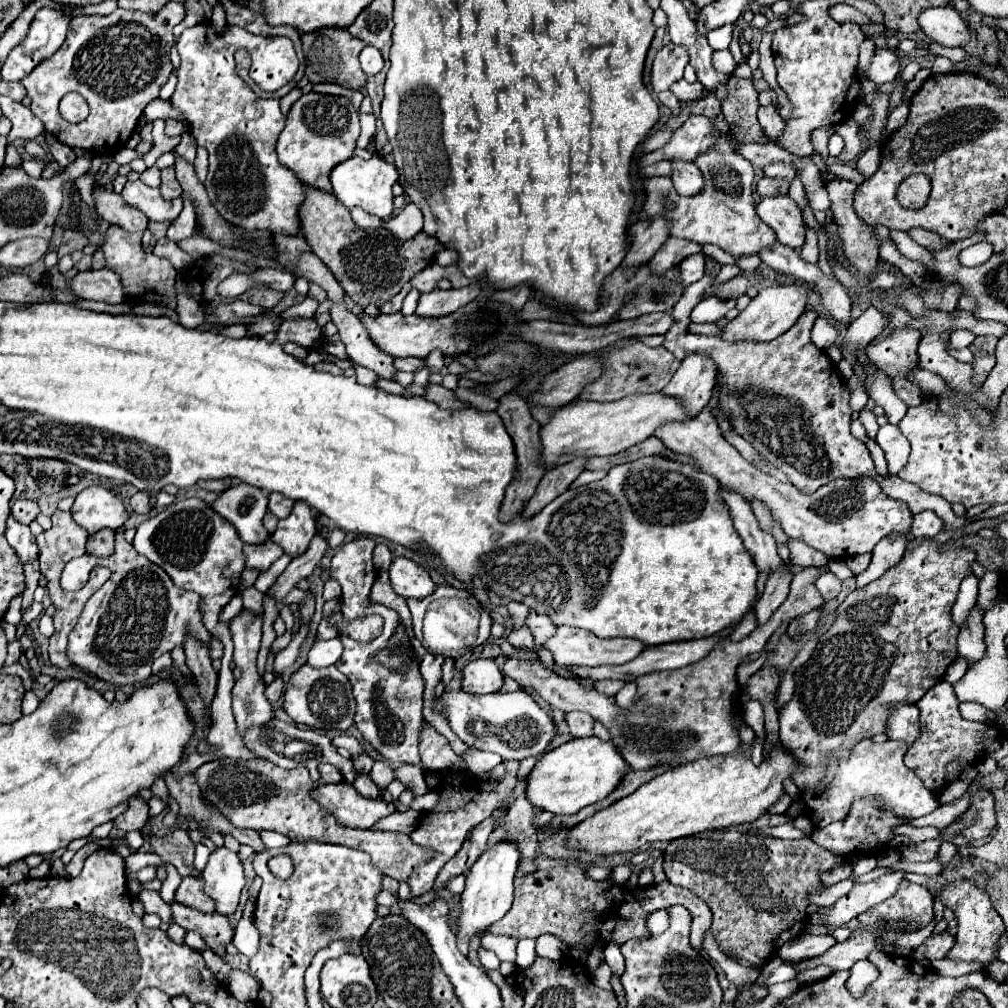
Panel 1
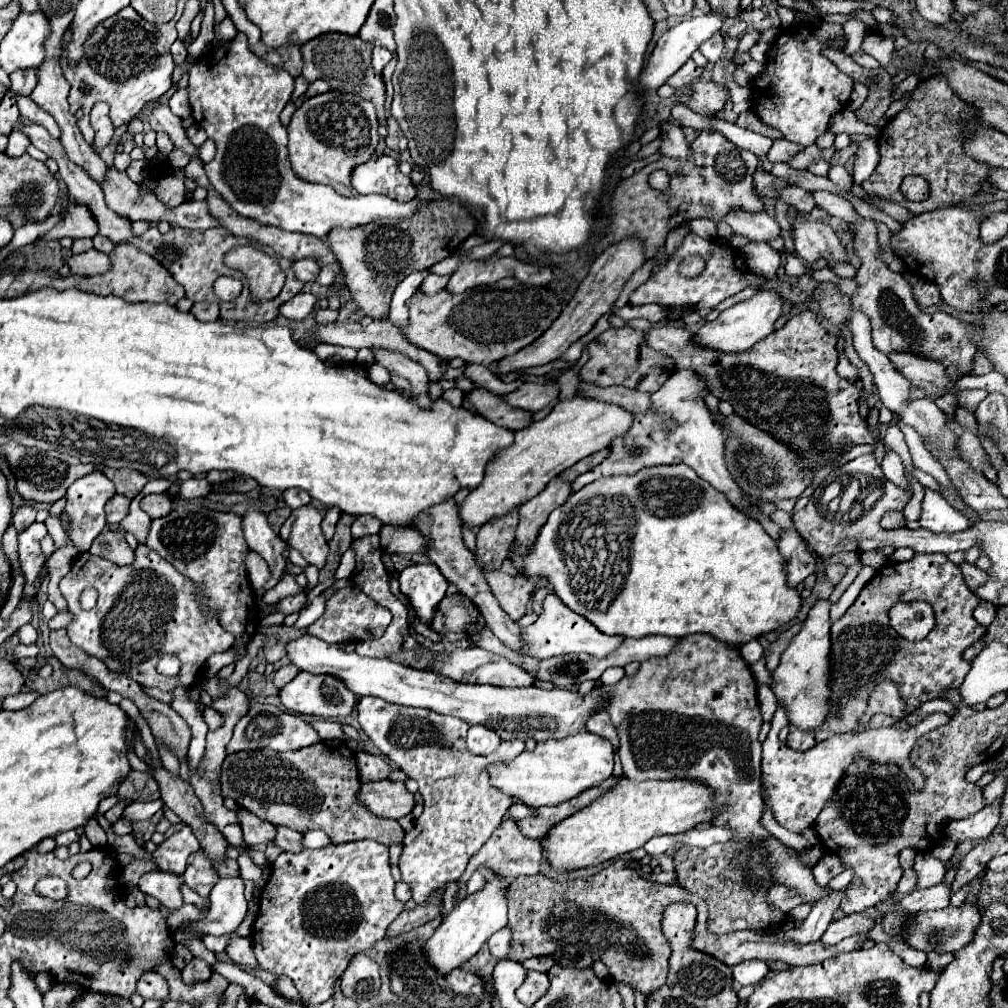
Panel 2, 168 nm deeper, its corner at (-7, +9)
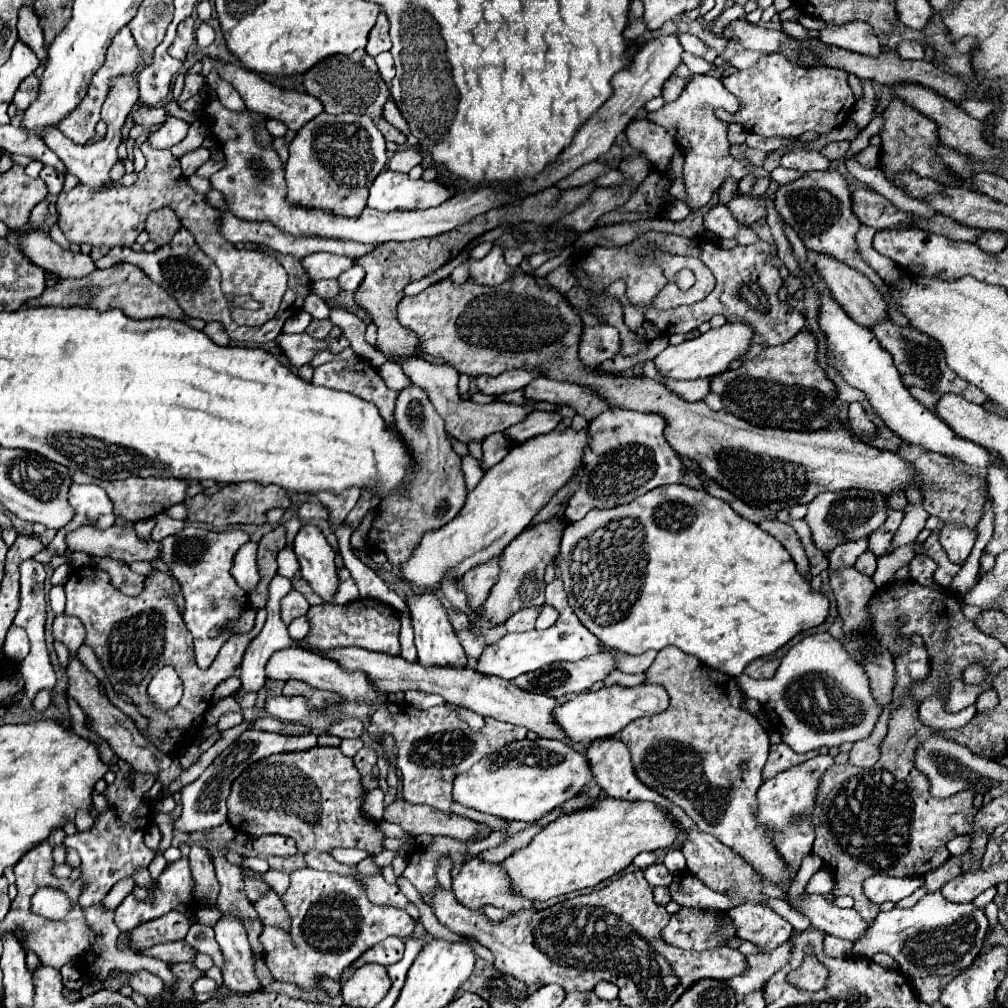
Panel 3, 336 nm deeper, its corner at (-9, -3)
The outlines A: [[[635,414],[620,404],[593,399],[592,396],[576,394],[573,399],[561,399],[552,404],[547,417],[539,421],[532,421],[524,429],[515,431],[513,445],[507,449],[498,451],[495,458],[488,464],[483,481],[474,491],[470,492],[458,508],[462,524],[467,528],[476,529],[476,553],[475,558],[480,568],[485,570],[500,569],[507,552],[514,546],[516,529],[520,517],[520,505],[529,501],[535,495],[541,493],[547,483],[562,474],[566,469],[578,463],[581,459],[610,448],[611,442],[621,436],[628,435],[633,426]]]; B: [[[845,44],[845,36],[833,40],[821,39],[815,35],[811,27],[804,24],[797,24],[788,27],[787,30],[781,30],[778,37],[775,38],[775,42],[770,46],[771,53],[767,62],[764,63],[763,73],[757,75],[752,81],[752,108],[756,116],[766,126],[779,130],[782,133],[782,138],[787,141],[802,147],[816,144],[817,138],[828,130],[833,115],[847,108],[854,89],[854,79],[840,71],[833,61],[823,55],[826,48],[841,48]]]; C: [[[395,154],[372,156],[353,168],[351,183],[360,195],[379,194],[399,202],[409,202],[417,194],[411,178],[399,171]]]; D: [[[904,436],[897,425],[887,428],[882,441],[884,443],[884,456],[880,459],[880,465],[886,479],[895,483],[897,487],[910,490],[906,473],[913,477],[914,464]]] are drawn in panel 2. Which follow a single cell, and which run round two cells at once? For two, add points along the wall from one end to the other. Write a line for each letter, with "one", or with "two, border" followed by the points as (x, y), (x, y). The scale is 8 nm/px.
A: two, border (519, 506), (513, 506), (503, 514), (487, 520), (476, 529)
B: one
C: one
D: two, border (884, 443), (900, 458), (906, 472)

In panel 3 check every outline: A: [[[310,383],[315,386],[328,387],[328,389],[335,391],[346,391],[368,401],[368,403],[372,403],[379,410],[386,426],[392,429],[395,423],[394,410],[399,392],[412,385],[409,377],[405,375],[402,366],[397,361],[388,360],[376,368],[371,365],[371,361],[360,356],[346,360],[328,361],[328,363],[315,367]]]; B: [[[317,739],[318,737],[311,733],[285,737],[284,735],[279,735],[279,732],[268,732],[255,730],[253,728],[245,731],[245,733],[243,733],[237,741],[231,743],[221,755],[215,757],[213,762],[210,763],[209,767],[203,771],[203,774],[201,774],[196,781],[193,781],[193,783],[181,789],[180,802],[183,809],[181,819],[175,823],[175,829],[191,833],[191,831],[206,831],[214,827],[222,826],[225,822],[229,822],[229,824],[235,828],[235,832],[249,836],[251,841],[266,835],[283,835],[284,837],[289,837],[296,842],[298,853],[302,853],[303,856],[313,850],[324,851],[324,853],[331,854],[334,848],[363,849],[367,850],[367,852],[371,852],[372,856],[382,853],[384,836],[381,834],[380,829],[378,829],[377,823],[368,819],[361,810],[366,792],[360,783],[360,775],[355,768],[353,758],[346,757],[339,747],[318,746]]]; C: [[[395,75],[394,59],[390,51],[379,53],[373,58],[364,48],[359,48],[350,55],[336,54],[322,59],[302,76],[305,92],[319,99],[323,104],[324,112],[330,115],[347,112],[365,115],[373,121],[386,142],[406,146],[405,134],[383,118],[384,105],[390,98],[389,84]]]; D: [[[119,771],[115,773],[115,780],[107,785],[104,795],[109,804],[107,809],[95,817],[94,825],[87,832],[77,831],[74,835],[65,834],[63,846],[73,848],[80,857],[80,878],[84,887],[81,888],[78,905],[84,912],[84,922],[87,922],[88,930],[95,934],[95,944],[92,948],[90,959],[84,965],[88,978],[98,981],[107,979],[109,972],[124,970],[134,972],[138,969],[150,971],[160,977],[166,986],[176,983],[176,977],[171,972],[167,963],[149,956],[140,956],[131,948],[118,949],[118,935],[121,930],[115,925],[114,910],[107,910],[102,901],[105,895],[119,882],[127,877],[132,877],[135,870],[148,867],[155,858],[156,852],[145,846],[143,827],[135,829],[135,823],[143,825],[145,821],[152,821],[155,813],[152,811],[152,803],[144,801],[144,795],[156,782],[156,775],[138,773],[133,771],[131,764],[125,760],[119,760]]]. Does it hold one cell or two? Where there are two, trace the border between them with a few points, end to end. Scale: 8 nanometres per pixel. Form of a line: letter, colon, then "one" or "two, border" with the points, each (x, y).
A: two, border (378, 368), (377, 370), (384, 384), (398, 392)
B: two, border (317, 746), (305, 750), (272, 753), (253, 762), (231, 784), (225, 803), (228, 821)
C: two, border (374, 57), (380, 76), (388, 84)
D: one

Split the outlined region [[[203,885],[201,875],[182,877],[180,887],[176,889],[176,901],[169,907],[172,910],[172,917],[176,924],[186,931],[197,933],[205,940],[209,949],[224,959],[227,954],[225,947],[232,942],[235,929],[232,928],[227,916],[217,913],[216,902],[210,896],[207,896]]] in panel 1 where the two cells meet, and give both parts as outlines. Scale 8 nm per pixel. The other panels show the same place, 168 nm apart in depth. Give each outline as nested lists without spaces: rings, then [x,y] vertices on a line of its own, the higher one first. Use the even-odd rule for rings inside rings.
[[[201,875],[182,877],[180,887],[176,889],[176,901],[203,913],[215,912],[216,902],[207,896],[203,885]]]
[[[175,901],[170,906],[172,917],[176,924],[186,931],[197,933],[205,940],[209,949],[224,959],[227,952],[225,947],[233,940],[235,929],[227,916],[220,913],[203,913]]]

